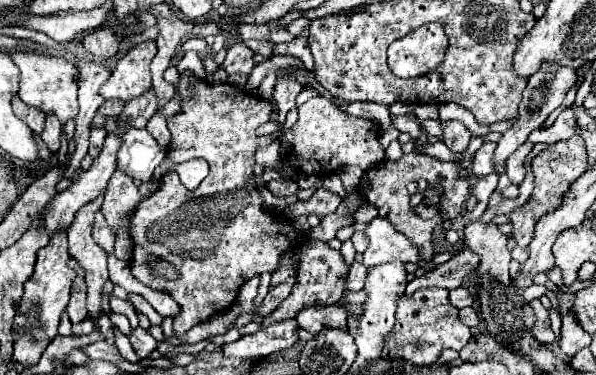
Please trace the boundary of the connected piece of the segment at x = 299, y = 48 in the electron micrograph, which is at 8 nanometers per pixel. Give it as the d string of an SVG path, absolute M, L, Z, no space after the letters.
M305 28L302 32L302 36L296 37L293 41L275 44L273 47L274 55L291 55L297 57L304 63L309 71L313 72L314 60L307 41L308 36L309 29Z

